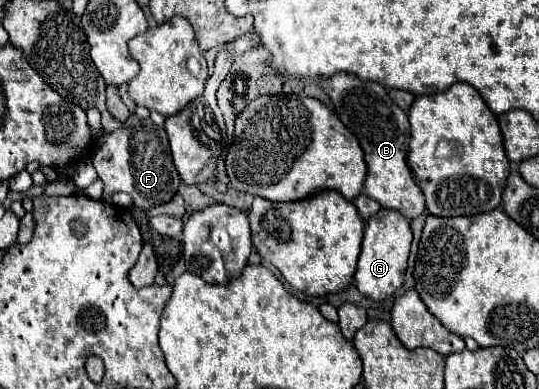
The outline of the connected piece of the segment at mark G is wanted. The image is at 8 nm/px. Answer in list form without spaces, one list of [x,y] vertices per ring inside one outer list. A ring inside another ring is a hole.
[[[383,209],[367,221],[361,255],[359,255],[359,263],[357,263],[357,271],[355,271],[357,289],[365,297],[383,301],[385,297],[393,295],[403,285],[411,239],[413,239],[413,233],[411,233],[409,221],[403,215],[399,215],[399,211]]]

